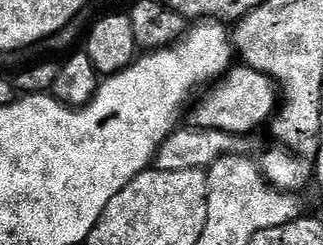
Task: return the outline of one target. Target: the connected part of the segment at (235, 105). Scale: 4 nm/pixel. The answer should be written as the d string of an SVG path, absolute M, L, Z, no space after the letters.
M234 66L222 79L214 81L197 97L196 103L189 109L188 120L190 116L189 123L196 128L220 130L229 136L245 138L261 124L262 127L269 125L279 103L278 85L272 77L265 76L255 68Z

